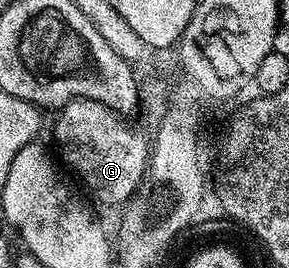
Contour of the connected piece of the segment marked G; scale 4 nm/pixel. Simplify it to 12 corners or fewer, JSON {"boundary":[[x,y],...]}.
{"boundary":[[91,99],[57,112],[66,163],[102,203],[138,190],[151,144]]}

